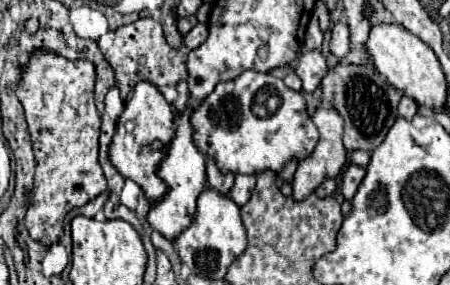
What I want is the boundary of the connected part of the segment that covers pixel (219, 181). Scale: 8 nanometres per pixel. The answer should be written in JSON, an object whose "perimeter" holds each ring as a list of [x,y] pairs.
{"perimeter":[[[207,160],[207,184],[209,184],[209,188],[213,188],[219,194],[227,196],[229,190],[231,190],[231,186],[233,186],[233,180],[235,180],[233,174],[221,174],[221,172],[217,172],[217,166],[213,164],[213,160]]]}

